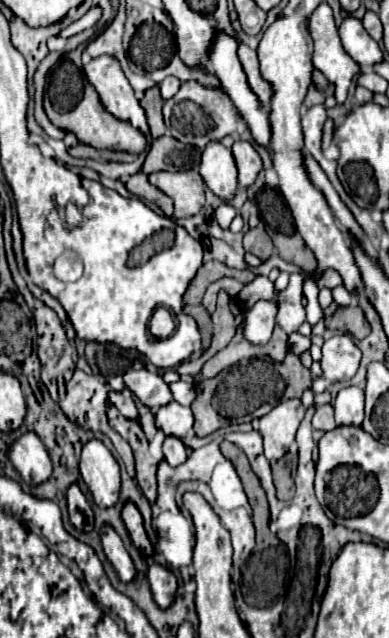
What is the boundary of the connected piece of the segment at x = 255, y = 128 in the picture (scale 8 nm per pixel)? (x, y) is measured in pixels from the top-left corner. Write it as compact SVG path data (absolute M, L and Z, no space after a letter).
M218 33L216 35L216 41L214 41L214 47L212 47L212 53L210 53L210 63L208 63L208 71L214 73L220 83L222 83L222 89L228 93L230 101L234 103L234 107L238 109L238 113L242 115L242 119L246 121L252 137L256 143L268 147L268 127L269 113L264 113L254 97L254 93L248 89L248 83L246 83L246 77L244 77L244 71L240 69L240 61L238 61L238 55L236 55L236 41L232 37L228 37L226 33Z

